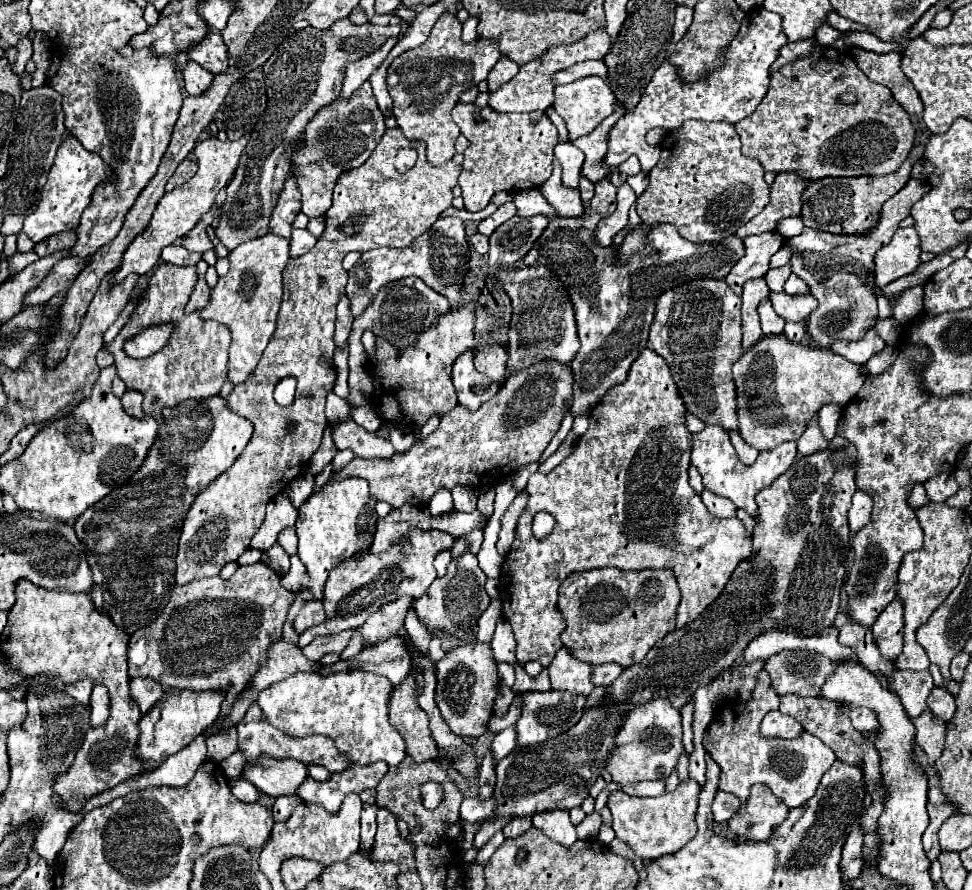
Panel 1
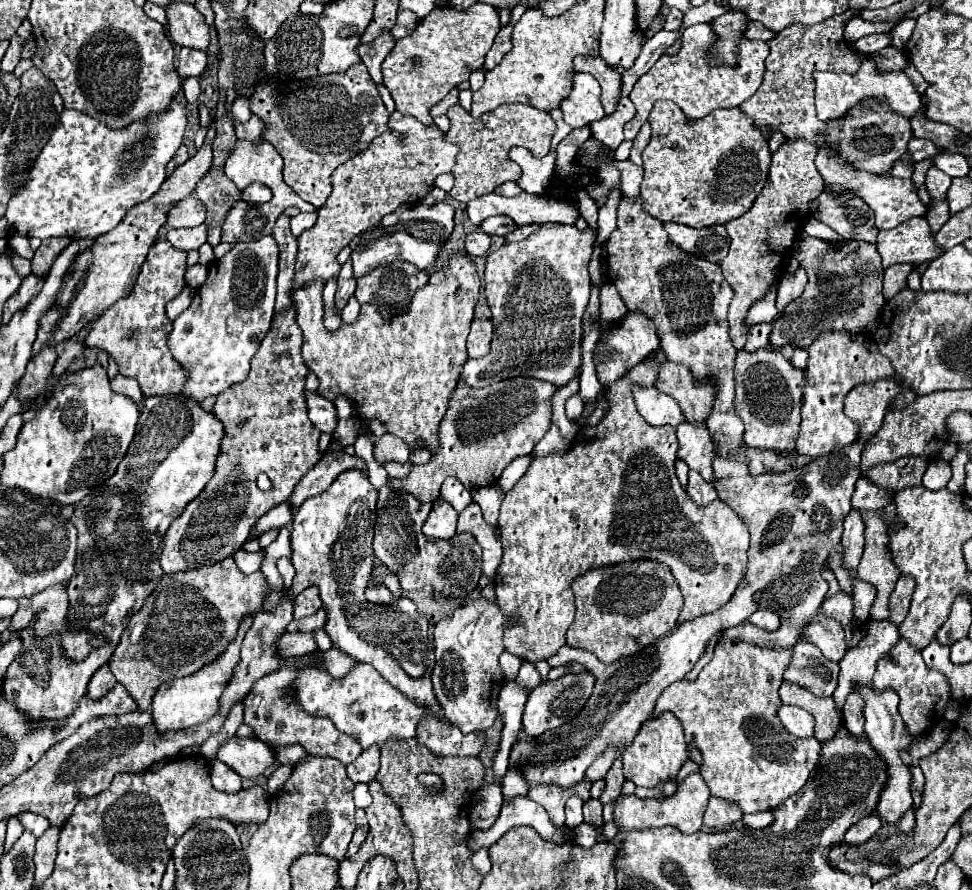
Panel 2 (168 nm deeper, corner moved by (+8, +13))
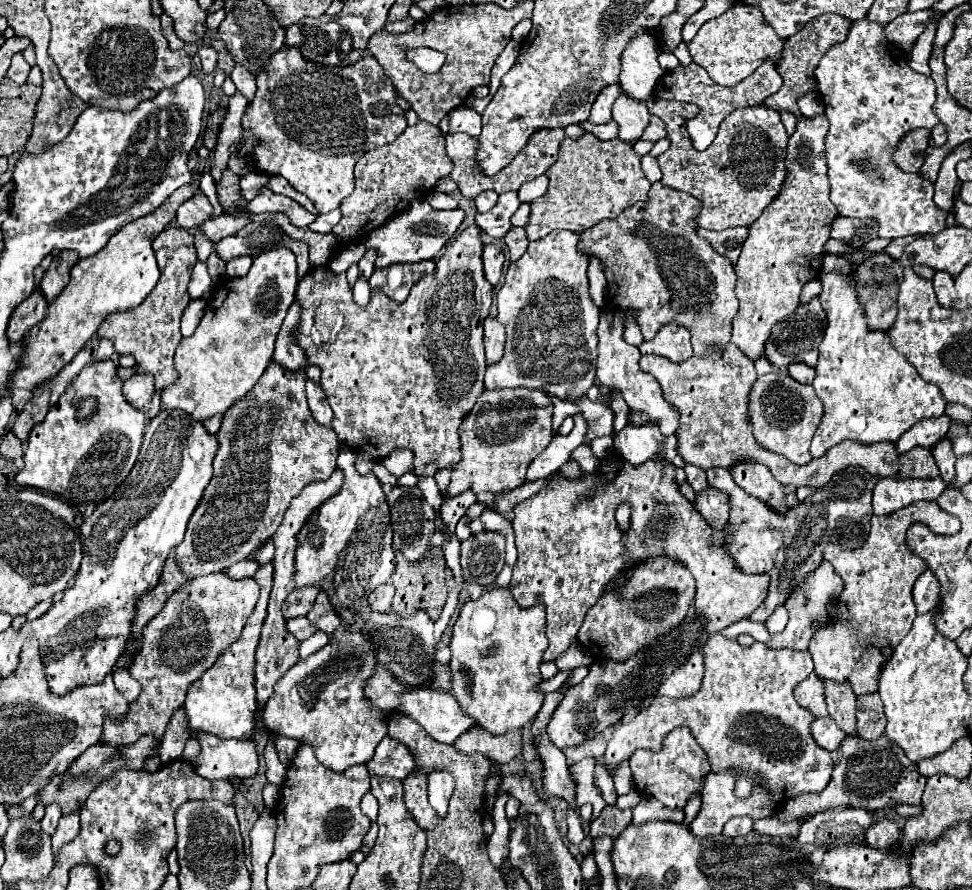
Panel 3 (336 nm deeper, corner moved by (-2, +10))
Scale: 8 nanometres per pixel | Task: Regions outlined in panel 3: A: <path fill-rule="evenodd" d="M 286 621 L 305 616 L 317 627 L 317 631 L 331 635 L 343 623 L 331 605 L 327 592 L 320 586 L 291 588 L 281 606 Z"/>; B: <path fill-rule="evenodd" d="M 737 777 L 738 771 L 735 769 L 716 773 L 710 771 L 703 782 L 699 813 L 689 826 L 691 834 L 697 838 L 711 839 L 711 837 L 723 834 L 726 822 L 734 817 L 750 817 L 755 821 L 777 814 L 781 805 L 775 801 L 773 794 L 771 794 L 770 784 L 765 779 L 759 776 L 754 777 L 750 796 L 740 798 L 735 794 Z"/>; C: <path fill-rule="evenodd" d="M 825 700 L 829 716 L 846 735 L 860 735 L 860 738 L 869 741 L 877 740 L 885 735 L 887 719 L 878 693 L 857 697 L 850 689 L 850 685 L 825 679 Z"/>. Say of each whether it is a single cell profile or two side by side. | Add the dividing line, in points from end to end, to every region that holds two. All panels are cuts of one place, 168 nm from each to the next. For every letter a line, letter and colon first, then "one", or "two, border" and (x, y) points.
A: two, border (321, 589), (312, 607), (304, 615)
B: one
C: two, border (857, 697), (856, 716), (857, 734)

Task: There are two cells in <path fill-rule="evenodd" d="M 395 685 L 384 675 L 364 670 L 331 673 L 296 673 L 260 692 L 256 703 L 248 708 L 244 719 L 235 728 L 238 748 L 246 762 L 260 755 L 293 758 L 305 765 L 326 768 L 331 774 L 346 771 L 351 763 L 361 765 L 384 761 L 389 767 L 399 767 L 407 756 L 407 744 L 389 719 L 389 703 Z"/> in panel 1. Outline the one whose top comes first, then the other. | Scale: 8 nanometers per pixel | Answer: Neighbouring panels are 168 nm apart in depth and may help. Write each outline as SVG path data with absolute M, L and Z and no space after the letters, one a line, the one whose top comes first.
M364 670L331 673L296 673L280 680L260 692L256 703L262 709L264 718L287 736L303 738L309 735L328 736L334 740L339 752L350 758L351 763L361 765L384 761L389 767L399 767L407 756L407 744L398 729L389 719L389 703L395 685L384 675Z
M258 703L248 708L244 719L235 726L238 731L238 748L243 752L246 762L252 762L260 755L272 756L274 758L293 758L303 762L305 765L317 765L326 768L331 774L346 771L351 765L350 758L339 752L332 738L323 735L309 735L303 738L293 738L281 732L275 726L271 726L264 718L264 713Z

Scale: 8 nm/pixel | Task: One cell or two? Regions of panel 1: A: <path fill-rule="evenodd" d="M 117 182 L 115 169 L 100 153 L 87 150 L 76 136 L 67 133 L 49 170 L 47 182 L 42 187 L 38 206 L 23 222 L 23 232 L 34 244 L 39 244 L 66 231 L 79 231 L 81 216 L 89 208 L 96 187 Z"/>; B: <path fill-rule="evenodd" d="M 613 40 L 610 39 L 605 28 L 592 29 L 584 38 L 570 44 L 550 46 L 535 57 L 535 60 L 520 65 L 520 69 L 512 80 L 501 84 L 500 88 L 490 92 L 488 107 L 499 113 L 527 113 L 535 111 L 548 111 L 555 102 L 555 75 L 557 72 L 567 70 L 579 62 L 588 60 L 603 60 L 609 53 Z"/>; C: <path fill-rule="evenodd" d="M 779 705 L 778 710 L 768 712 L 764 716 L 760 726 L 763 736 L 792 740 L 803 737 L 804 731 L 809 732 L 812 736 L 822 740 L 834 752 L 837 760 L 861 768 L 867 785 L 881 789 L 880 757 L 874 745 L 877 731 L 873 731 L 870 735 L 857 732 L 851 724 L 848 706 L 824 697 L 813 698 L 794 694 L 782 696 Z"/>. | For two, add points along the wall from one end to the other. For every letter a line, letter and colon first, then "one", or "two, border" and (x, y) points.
A: one
B: one
C: two, border (779, 709), (780, 712), (797, 719), (805, 730)

